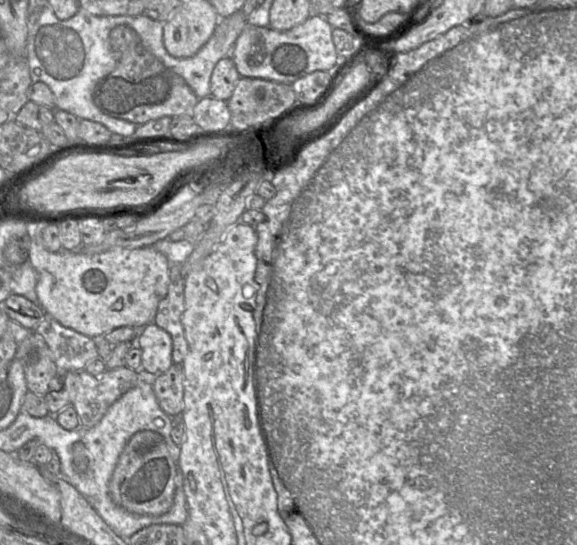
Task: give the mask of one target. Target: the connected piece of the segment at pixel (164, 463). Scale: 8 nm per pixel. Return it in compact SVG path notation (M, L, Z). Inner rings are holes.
M140 431L131 437L119 457L109 482L109 495L117 506L130 513L163 515L174 502L176 472L177 465L164 438L154 431Z

